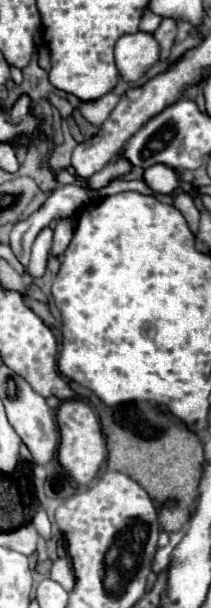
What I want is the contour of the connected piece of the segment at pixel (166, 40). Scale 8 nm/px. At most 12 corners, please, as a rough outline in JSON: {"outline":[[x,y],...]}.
{"outline":[[165,17],[153,37],[161,45],[161,59],[177,35],[177,23],[173,17]]}

